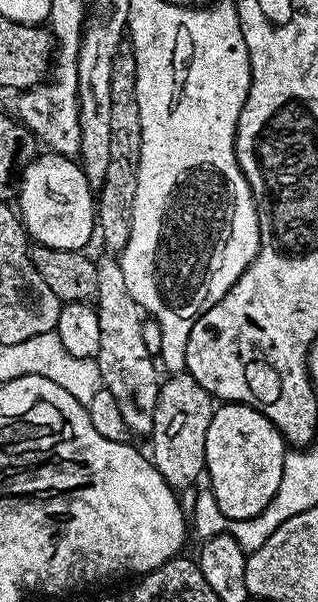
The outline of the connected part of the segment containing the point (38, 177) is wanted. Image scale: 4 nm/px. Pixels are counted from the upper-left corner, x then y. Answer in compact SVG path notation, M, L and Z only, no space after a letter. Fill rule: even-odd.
M43 153L18 179L18 214L33 244L67 251L84 251L97 230L94 189L86 181L83 166L75 158Z

